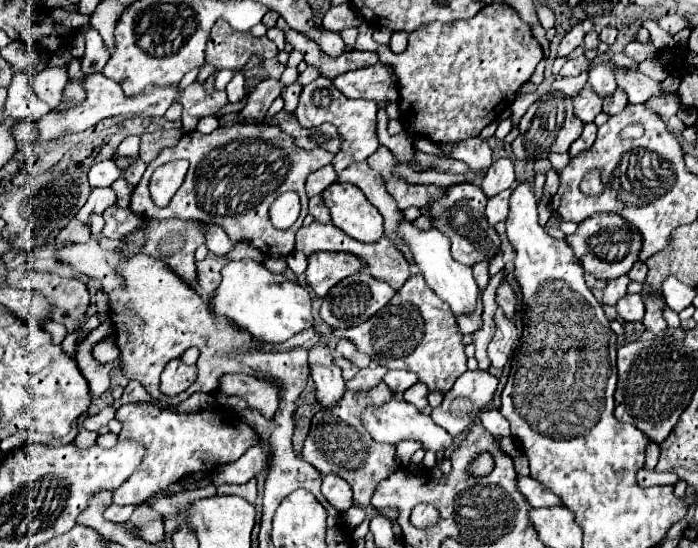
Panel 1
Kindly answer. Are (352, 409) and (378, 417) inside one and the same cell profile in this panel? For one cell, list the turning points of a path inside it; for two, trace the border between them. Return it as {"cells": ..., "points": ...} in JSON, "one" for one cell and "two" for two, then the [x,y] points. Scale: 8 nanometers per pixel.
{"cells":"two","points":[[396,396],[380,407],[368,406],[361,417],[369,435],[377,443],[396,445]]}

